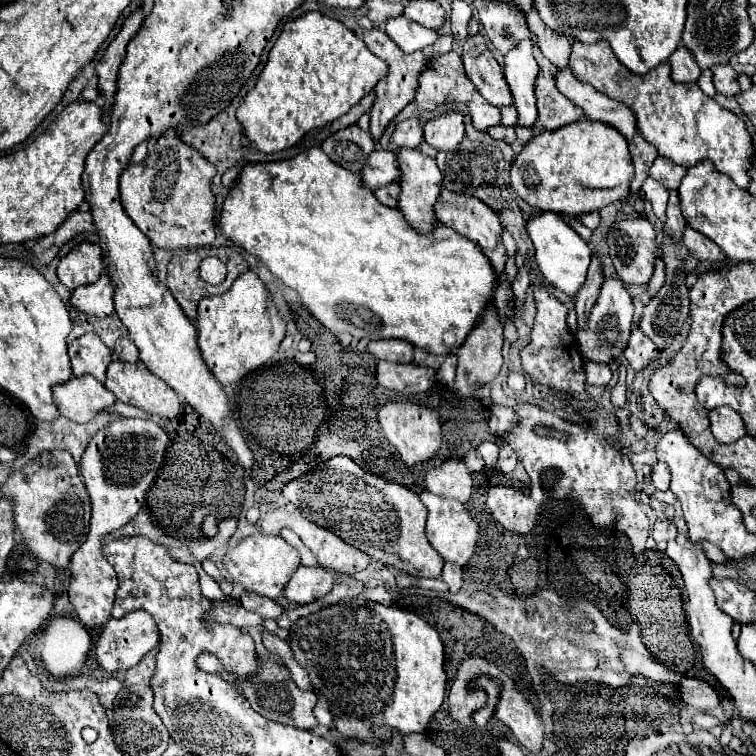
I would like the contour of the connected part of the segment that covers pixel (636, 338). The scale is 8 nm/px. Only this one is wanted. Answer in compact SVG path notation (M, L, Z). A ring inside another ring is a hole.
M634 329L630 341L628 341L626 349L624 349L624 357L628 359L628 363L630 363L630 367L634 371L640 371L652 359L658 357L658 347L640 329Z

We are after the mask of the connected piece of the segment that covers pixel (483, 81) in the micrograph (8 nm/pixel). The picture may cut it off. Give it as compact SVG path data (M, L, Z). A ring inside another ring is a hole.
M474 35L466 39L462 61L466 67L466 77L474 81L474 87L488 103L496 107L512 105L510 87L504 81L504 73L482 35Z

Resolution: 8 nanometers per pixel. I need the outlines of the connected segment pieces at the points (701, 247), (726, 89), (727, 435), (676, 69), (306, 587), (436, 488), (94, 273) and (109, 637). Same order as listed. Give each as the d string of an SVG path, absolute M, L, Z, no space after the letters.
M692 227L684 229L682 241L688 247L690 255L694 255L698 261L724 261L724 253L720 251L720 247L716 247L714 241L710 241L702 233L694 231Z
M714 65L712 75L714 75L714 87L718 93L722 93L722 95L740 93L740 85L736 81L738 73L730 65Z
M716 407L708 413L712 435L718 443L734 443L736 439L746 435L744 423L740 415L730 407Z
M678 47L676 53L670 57L670 67L672 67L672 79L676 83L696 83L700 77L700 67L696 65L696 59L692 53L688 53L688 47Z
M300 565L296 569L296 573L290 577L282 595L290 603L304 607L304 605L310 605L310 603L322 599L332 589L334 581L336 581L334 573L324 569L324 567L304 567L304 565Z
M450 458L440 467L434 467L426 473L426 489L440 495L458 499L460 503L466 503L470 499L474 479L472 473L466 469L463 461L458 458Z
M84 241L58 261L56 275L68 289L76 289L80 285L96 283L102 271L104 271L102 249L96 243L92 245Z
M132 611L132 613L124 615L122 619L110 619L106 623L104 631L100 633L100 637L94 645L94 653L96 653L96 659L102 669L120 671L120 669L136 667L140 663L140 659L148 651L152 651L158 643L160 643L160 633L156 629L156 623L152 621L152 615L148 615L144 611Z

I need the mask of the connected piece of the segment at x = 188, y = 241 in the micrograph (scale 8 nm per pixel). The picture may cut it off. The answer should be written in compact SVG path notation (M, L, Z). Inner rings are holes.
M174 131L150 143L148 159L142 165L132 163L120 177L120 197L126 215L158 249L210 247L216 239L214 229L214 193L212 177L216 169L196 149L184 145Z

